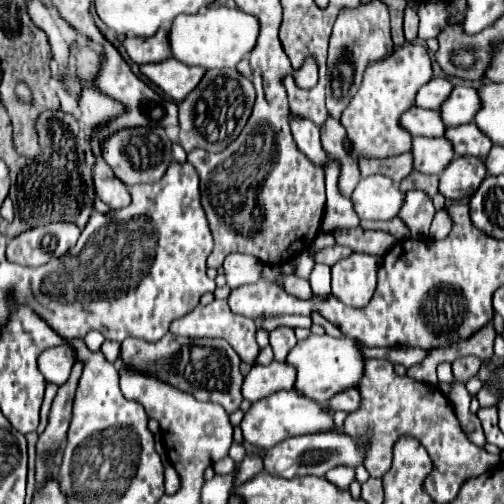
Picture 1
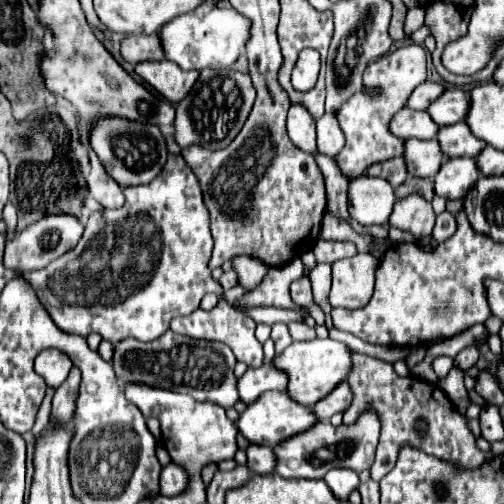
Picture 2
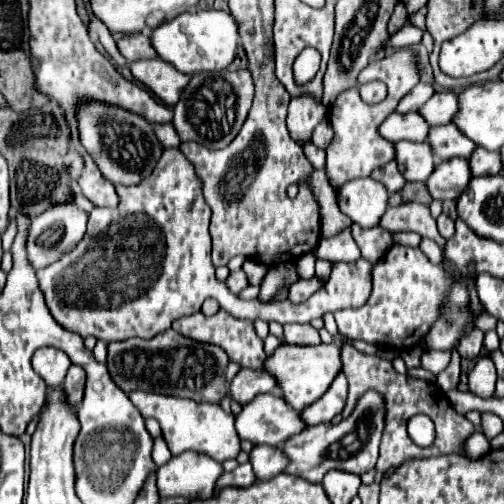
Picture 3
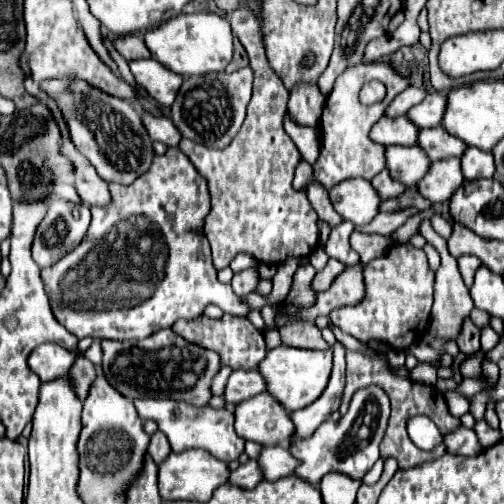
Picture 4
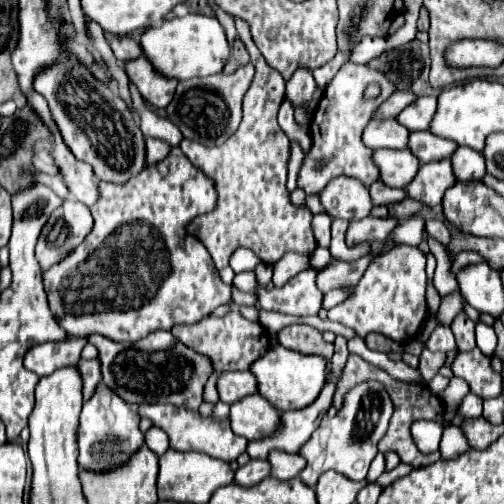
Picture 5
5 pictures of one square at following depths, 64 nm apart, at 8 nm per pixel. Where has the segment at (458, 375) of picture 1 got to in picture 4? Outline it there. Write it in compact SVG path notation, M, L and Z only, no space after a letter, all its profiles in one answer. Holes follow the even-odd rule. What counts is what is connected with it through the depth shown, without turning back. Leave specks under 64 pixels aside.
M466 320L464 322L464 328L462 328L462 334L458 336L458 346L460 346L460 352L466 354L466 356L472 356L476 352L480 352L480 328L472 324L472 320Z

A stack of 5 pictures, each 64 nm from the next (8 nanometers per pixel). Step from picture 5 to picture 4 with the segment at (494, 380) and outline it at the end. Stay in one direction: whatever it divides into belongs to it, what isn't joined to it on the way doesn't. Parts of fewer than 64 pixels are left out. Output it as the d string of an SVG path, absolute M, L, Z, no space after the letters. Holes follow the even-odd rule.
M478 352L476 356L472 356L472 358L464 360L464 362L458 366L458 368L460 368L460 372L462 372L462 376L464 376L464 378L480 376L480 364L482 364L482 358L484 358L484 354L482 354L482 352Z

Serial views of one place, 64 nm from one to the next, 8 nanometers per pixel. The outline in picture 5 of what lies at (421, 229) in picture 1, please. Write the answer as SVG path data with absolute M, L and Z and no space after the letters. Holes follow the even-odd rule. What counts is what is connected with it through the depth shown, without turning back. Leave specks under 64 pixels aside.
M376 216L350 222L348 236L346 236L348 246L354 246L356 242L364 242L364 240L386 240L396 226L398 226L396 218L376 218ZM428 234L428 242L430 242L430 248L432 248L432 252L436 256L436 262L438 262L434 278L432 278L432 284L434 284L436 292L440 294L440 298L452 294L452 292L460 292L460 288L456 284L456 272L450 272L452 258L446 252L444 244L440 244L438 240L434 240L430 234Z

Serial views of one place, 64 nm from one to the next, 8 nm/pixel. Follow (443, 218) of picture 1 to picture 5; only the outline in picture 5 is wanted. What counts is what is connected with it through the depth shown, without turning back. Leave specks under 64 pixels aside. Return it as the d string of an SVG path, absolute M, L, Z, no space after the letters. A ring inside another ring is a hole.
M430 218L430 220L426 222L426 230L428 230L432 236L436 236L436 240L442 240L442 244L444 244L448 254L450 254L450 258L452 258L452 271L454 271L454 254L448 248L448 242L450 242L450 230L448 230L448 224Z

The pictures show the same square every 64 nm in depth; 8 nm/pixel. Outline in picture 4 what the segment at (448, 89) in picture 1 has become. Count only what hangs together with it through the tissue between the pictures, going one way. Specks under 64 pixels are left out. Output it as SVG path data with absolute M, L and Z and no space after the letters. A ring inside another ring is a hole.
M410 86L406 88L402 94L398 94L394 98L394 102L388 106L388 116L402 116L408 112L408 108L420 104L424 100L424 96L428 96L428 92L424 88L416 88L416 86Z

